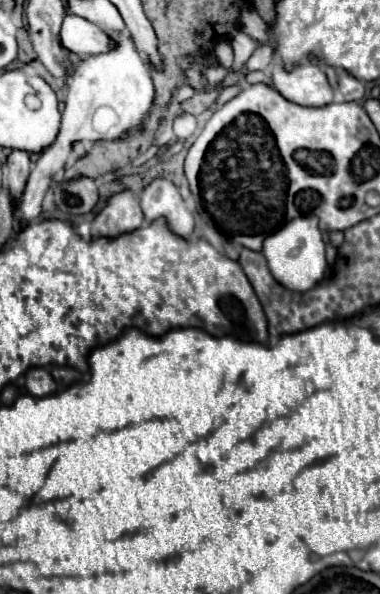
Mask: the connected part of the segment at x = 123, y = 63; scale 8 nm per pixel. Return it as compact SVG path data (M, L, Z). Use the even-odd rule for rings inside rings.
M127 31L119 35L117 47L105 55L97 57L85 57L83 63L73 71L73 75L67 81L67 99L65 99L65 111L61 117L61 131L55 139L55 143L43 151L31 169L23 201L17 215L17 225L27 225L35 221L41 215L41 203L45 193L49 191L55 175L63 169L71 145L77 141L113 141L121 139L127 133L143 133L149 111L155 103L155 87L151 79L149 65L135 49L131 37Z

